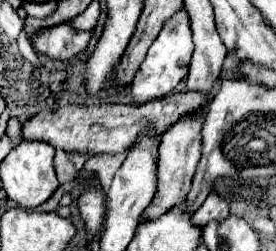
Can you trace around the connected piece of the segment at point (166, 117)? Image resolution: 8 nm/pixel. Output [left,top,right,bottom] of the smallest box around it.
[22,93,206,155]

